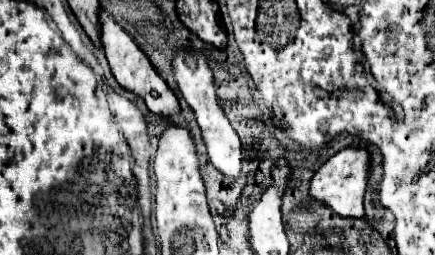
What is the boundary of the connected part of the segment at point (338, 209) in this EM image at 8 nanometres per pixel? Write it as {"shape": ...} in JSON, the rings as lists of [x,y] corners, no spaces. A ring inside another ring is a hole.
{"shape":[[[344,148],[316,170],[310,194],[316,200],[328,204],[336,214],[344,218],[362,218],[368,176],[370,176],[370,152],[366,148]]]}

